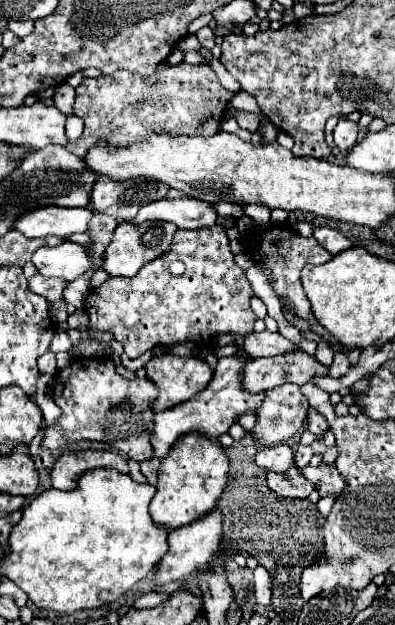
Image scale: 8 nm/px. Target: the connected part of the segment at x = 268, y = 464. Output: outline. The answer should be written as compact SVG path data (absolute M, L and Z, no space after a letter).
M276 445L276 447L264 447L256 453L256 465L264 467L268 471L286 471L294 461L292 449L288 445Z

